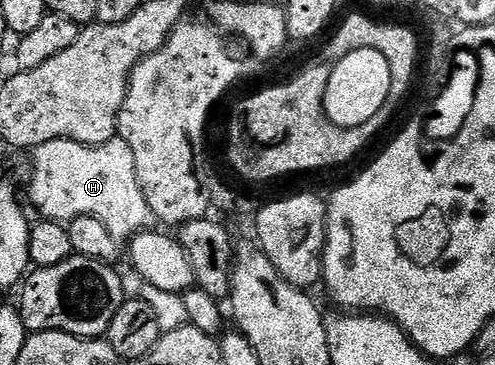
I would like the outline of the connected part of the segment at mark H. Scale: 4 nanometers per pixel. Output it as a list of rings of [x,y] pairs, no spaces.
[[[120,137],[101,146],[78,144],[74,140],[50,140],[31,151],[32,179],[28,182],[28,198],[37,210],[41,219],[67,224],[78,216],[94,216],[94,220],[102,220],[106,224],[106,232],[114,236],[116,241],[127,243],[136,234],[143,234],[153,225],[150,204],[146,204],[146,196],[142,196],[142,188],[138,184],[138,172],[134,168],[134,152]]]

